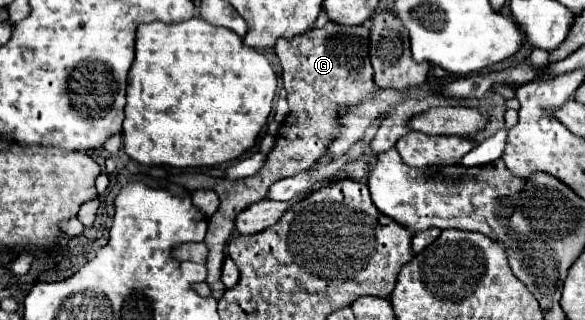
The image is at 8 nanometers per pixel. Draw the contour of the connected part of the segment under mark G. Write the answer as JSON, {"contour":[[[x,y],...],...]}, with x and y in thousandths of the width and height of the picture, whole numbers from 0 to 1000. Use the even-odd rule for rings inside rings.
{"contour":[[[557,69],[547,94],[530,94],[523,106],[503,113],[499,125],[475,125],[468,144],[485,231],[485,281],[492,288],[489,313],[496,325],[496,356],[482,381],[472,456],[458,481],[448,531],[434,550],[410,556],[410,563],[386,563],[386,556],[311,556],[308,575],[318,594],[342,594],[356,588],[366,594],[376,613],[376,650],[359,681],[356,731],[352,731],[352,769],[356,769],[356,894],[362,906],[366,931],[376,931],[383,919],[383,888],[376,875],[376,844],[383,819],[383,763],[397,738],[400,719],[400,681],[407,663],[421,656],[434,631],[444,631],[455,619],[458,588],[492,550],[506,550],[513,531],[526,531],[537,506],[544,506],[561,444],[571,438],[574,419],[574,331],[609,331],[636,306],[643,263],[636,250],[636,206],[629,175],[629,106],[632,75],[626,81],[585,81],[571,69]]]}

